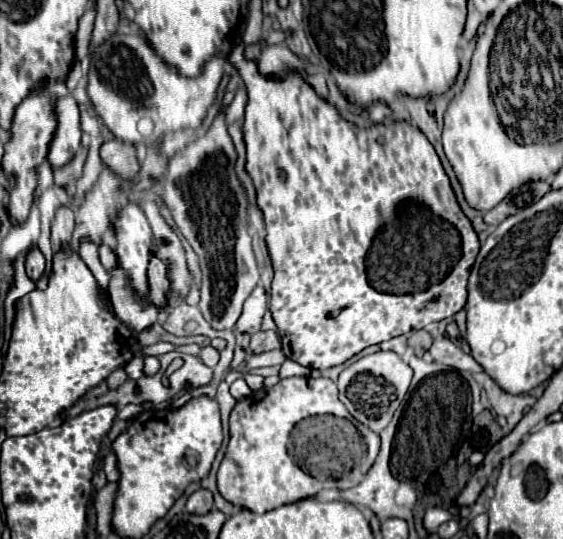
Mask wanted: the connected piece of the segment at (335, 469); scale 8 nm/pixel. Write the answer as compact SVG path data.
M284 378L272 388L258 390L256 394L238 400L230 414L228 450L218 468L218 490L222 498L234 506L248 508L254 514L264 514L278 506L316 496L324 488L344 488L358 484L372 466L374 456L368 454L366 438L360 436L354 420L336 416L348 416L348 412L338 400L336 384L328 378Z

